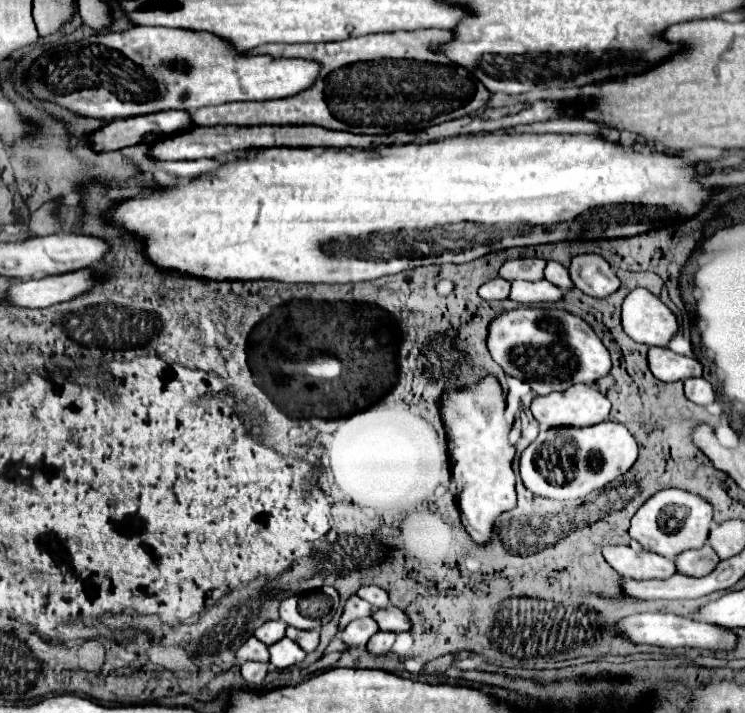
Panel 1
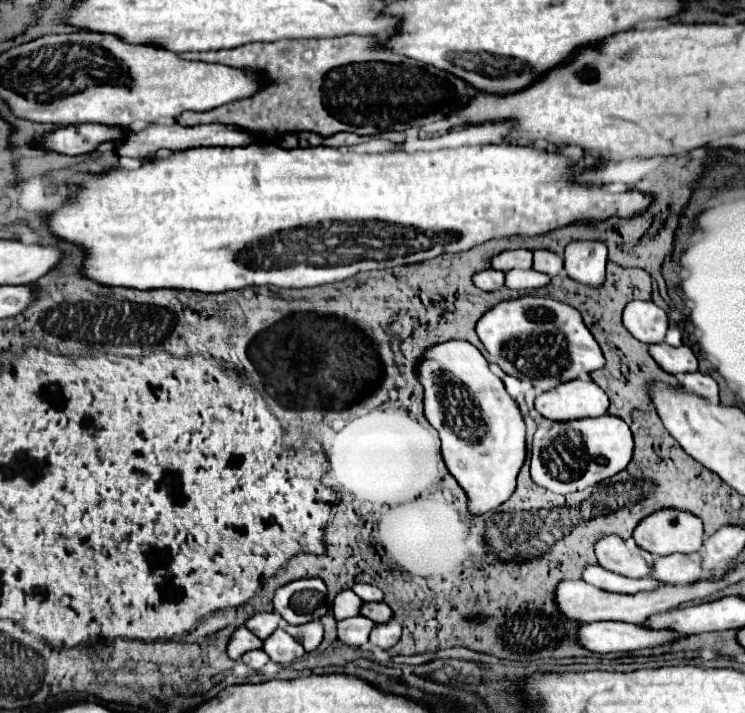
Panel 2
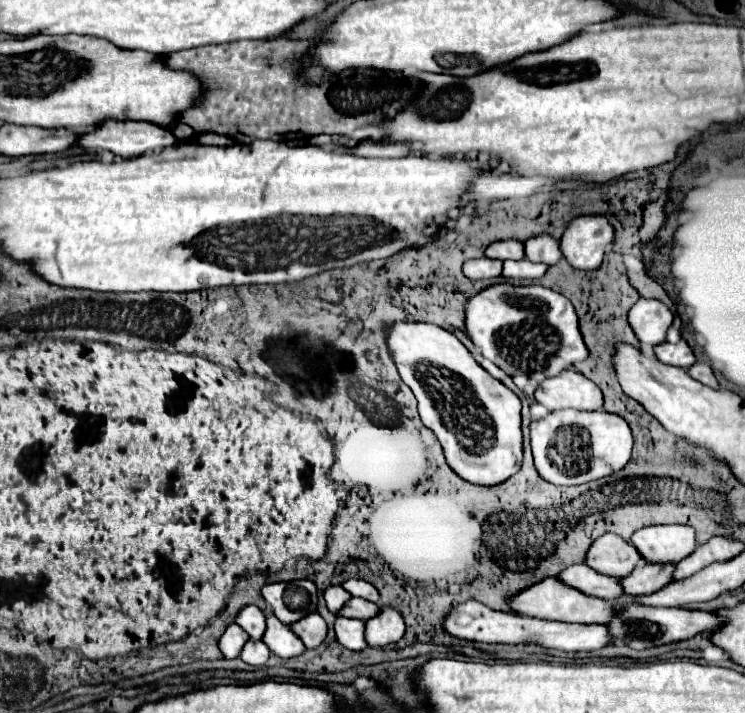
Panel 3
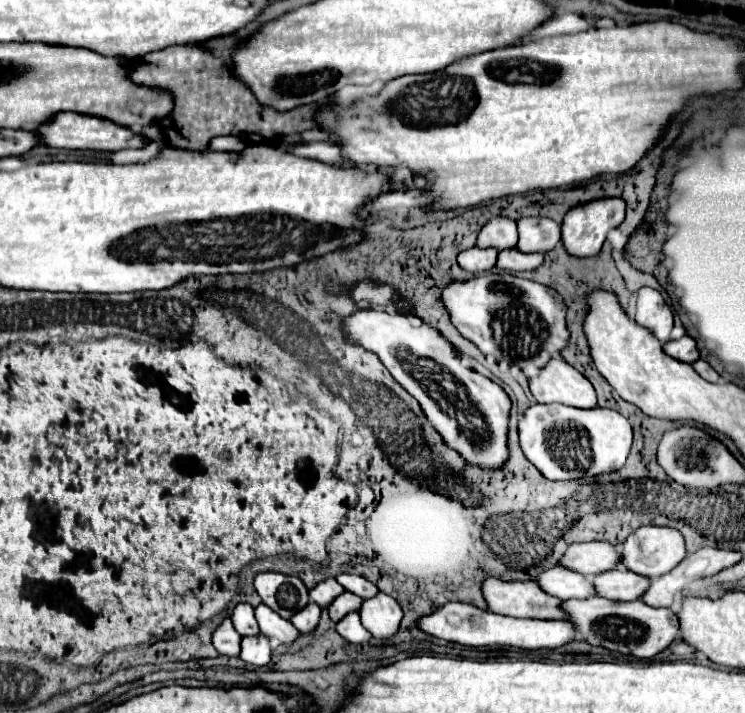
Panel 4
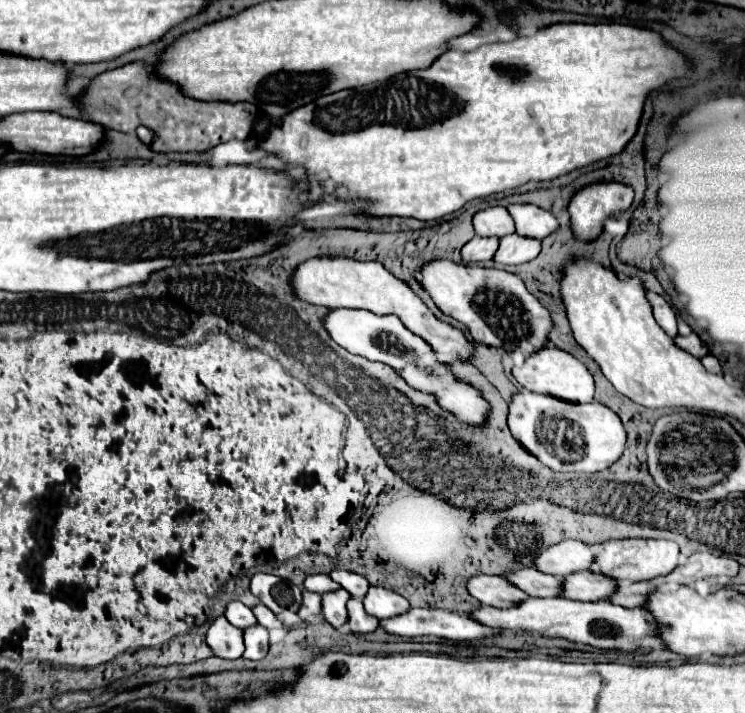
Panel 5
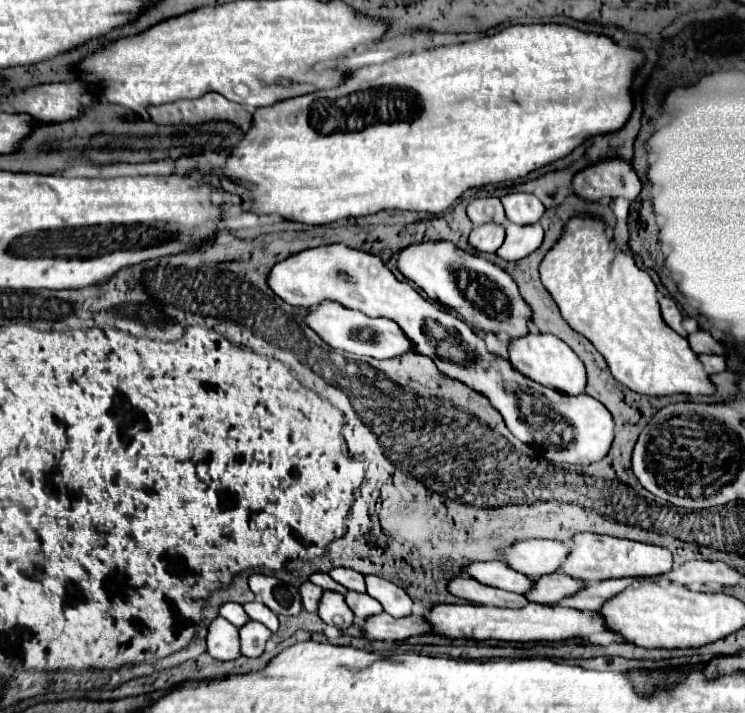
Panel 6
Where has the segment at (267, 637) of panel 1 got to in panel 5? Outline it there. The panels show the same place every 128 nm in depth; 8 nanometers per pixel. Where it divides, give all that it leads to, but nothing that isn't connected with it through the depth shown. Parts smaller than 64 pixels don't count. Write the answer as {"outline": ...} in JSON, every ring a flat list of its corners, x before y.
{"outline":[[230,602,230,604,226,606,224,616,226,616,236,628,242,628,242,630,248,628,248,626,252,626,252,624,256,624,256,618,254,618,252,610,250,610,248,606,244,606,242,602]]}

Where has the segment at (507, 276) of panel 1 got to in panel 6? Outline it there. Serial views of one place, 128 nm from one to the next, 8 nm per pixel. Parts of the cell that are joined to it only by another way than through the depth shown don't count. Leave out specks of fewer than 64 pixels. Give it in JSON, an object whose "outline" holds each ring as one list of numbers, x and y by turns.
{"outline":[[488,196,488,198,474,198,468,208,468,218,472,220,474,226,480,226,480,224,486,224,486,222,498,222,498,224,504,224,506,222,506,216,504,216,504,208,502,208,502,202,494,196]]}

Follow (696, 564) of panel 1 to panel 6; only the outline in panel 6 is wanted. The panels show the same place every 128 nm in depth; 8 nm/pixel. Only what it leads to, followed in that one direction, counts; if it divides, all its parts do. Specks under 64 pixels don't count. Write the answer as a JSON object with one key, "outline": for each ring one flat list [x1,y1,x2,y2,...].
{"outline":[[552,572,546,576,540,576,532,582,532,588,524,594,530,602,538,604,552,604,556,600,562,600,564,596,570,596,584,588,584,582,572,580,570,576,564,576,562,572]]}

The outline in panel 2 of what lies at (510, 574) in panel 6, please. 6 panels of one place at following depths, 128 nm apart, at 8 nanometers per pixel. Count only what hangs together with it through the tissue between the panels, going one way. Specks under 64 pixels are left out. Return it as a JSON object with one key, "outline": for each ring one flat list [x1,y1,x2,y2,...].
{"outline":[[586,566,582,570,582,580,600,588,600,590,620,592,620,594,636,594,642,590,654,590,654,588,662,586,662,584,652,584,652,580,648,580,648,578,640,578,640,580,626,578,626,576,608,572,600,566]]}

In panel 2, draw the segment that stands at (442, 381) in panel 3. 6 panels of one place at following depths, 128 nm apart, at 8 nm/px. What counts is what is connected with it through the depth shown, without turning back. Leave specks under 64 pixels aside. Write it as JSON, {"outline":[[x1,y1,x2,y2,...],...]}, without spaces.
{"outline":[[448,340,426,348,416,364,416,378,424,388,424,416,440,434,446,468,466,490,470,512,484,514,500,506,514,492,516,476,526,458,526,426,518,404,512,396,506,396,504,384,496,382,496,374,488,370,482,354,464,340]]}

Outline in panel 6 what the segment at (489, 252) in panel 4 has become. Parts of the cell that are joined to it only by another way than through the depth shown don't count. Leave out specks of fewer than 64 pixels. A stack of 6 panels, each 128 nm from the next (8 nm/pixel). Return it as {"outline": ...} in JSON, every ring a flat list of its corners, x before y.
{"outline":[[482,224,472,228,470,244,480,252,496,252,504,242,504,226,502,224]]}

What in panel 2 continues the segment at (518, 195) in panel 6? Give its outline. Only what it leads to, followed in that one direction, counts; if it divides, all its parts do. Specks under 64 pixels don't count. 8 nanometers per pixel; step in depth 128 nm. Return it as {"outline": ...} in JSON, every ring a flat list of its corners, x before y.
{"outline":[[534,250,534,270,544,272,548,276,556,276,562,272,562,256,552,250]]}

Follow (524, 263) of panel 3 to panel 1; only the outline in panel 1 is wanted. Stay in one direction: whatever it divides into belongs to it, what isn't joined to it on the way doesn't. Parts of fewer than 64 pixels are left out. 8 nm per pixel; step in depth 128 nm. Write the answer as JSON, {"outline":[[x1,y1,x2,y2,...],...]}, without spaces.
{"outline":[[514,280,510,288,510,298,520,304,538,304,538,302,556,302,560,300,562,290,548,280]]}

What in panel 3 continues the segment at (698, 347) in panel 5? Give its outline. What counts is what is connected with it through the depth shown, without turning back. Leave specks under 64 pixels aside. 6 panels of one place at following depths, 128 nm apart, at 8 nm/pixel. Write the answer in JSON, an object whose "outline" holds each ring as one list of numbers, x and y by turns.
{"outline":[[680,340,676,344,662,342,662,344,654,346,654,354,660,362,680,366,680,368,690,368,696,362,696,358,692,354,692,348,686,344,686,340]]}

